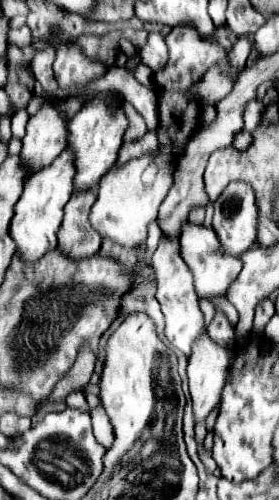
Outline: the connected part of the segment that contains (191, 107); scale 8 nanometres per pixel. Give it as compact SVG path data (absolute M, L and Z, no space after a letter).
M176 26L166 36L168 60L164 68L154 72L156 96L158 96L158 150L156 154L144 154L140 158L132 158L124 166L114 166L102 176L98 184L98 200L92 206L90 222L92 226L106 238L116 240L126 248L136 248L146 240L146 226L156 220L158 206L166 198L172 180L174 166L178 166L178 158L182 150L186 150L186 138L200 126L200 102L192 94L192 86L202 80L202 76L212 66L226 68L228 50L220 46L216 40L202 38L192 26Z

